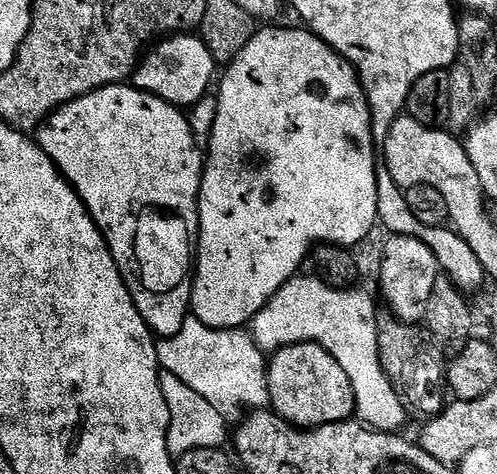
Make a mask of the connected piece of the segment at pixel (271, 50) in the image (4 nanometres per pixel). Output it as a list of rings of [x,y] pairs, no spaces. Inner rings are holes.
[[[266,26],[263,30],[255,31],[254,37],[248,42],[248,46],[244,46],[244,50],[240,50],[240,54],[236,54],[234,61],[225,65],[223,74],[220,76],[220,83],[216,88],[216,99],[218,101],[218,113],[216,114],[216,122],[214,129],[210,135],[210,143],[208,145],[208,155],[204,160],[204,167],[202,169],[202,189],[198,195],[198,246],[196,249],[196,263],[194,266],[194,289],[190,295],[190,312],[200,322],[204,322],[204,326],[209,328],[229,328],[231,330],[241,329],[241,324],[246,324],[251,319],[252,321],[257,317],[260,310],[264,310],[264,306],[271,298],[287,284],[288,281],[294,279],[299,275],[298,268],[304,262],[306,257],[311,255],[312,249],[320,244],[339,244],[342,248],[353,249],[354,244],[358,244],[374,226],[379,223],[377,214],[377,176],[376,166],[374,165],[374,142],[373,142],[373,126],[374,117],[370,114],[370,104],[366,100],[366,92],[362,89],[362,77],[358,75],[358,71],[349,64],[343,56],[336,50],[332,50],[332,46],[328,46],[323,42],[315,32],[310,31],[305,26],[297,26],[298,28],[274,28],[278,26]]]

